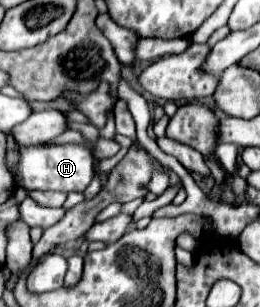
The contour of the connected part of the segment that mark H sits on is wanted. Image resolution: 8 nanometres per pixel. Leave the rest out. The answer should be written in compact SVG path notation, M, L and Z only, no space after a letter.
M83 144L59 146L31 146L21 148L21 162L17 166L25 190L55 190L55 192L85 192L93 180L93 158Z

